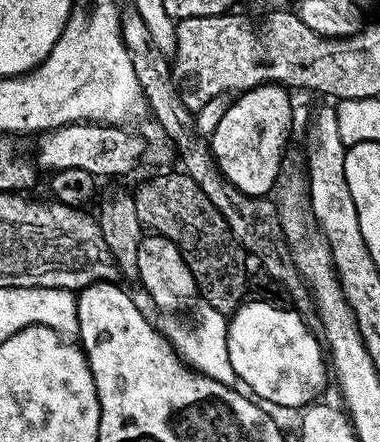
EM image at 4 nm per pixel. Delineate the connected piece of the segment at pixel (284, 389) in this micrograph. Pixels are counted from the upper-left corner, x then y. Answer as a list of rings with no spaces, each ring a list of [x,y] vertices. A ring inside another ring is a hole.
[[[251,298],[243,302],[228,320],[228,358],[240,383],[242,379],[241,386],[251,396],[271,408],[297,409],[311,406],[321,396],[318,394],[326,387],[326,369],[328,373],[324,347],[297,311],[273,307],[262,299]]]

